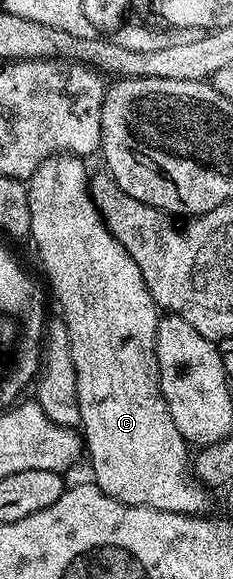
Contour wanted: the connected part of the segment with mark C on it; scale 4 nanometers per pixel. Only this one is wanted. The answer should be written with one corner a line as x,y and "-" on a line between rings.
53,154
45,159
44,163
27,180
28,200
30,201
30,236
31,242
36,242
36,251
40,254
40,263
48,274
48,283
52,286
52,295
60,302
59,314
64,320
68,336
70,337
70,357
74,361
74,373
78,377
78,409
80,410
80,427
82,438
86,448
86,459
92,462
92,475
97,487
102,489
110,497
122,501
126,505
138,505
139,507
153,507
170,513
182,513
183,515
200,515
208,507
209,492
194,478
190,470
190,447
185,443
182,433
174,425
174,417
170,417
170,409
162,397
160,388
160,374
158,373
158,357
156,356
156,330
162,318
154,297
150,297
150,289
142,277
142,269
130,257
130,253
110,233
105,225
96,203
92,199
90,190
90,171
84,168
85,160
72,155

